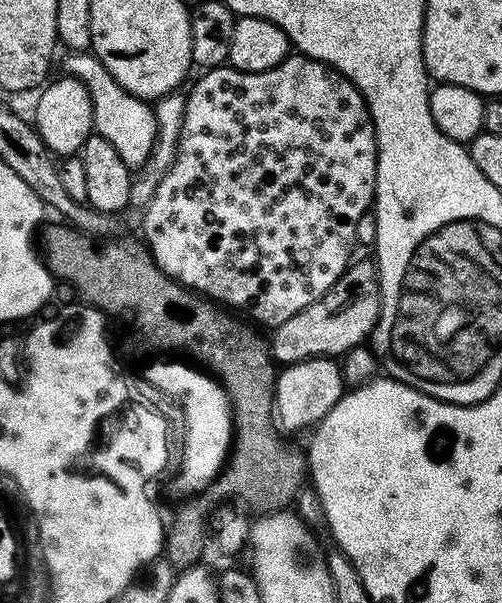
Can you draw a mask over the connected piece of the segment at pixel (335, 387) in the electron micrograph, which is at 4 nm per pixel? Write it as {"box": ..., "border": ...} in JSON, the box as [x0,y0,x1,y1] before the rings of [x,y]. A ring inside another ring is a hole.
{"box":[274,357,346,434],"border":[[[312,357],[309,361],[298,361],[279,370],[276,378],[276,404],[274,416],[285,434],[299,429],[311,430],[331,411],[346,392],[344,371],[339,360],[331,357]]]}

